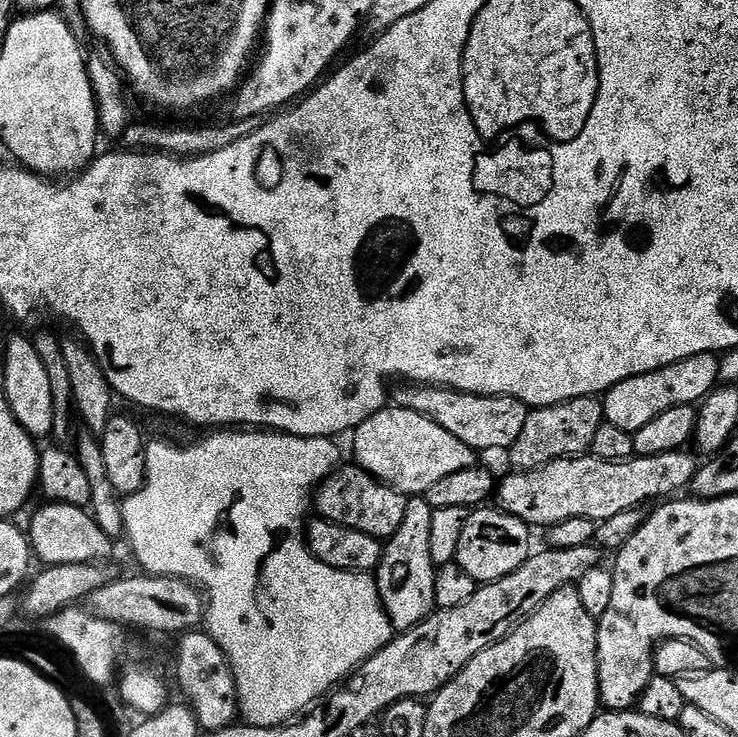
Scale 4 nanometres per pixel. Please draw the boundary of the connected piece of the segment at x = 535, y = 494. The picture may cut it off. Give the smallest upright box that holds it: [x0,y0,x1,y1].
[498,450,698,530]

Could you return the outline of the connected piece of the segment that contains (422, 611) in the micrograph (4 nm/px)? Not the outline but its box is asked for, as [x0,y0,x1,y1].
[374,496,438,633]

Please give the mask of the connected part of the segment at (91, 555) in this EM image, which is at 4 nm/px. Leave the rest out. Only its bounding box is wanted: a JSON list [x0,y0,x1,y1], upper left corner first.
[30,502,114,566]

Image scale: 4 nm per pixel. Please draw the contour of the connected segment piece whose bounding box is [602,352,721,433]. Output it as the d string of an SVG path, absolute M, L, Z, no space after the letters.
M715 352L694 354L694 358L686 358L682 362L650 370L650 374L638 374L634 378L626 378L626 382L618 382L618 386L602 396L605 421L618 426L618 430L634 433L642 430L646 422L658 418L658 414L674 410L674 406L699 405L721 383L720 361L721 357Z

